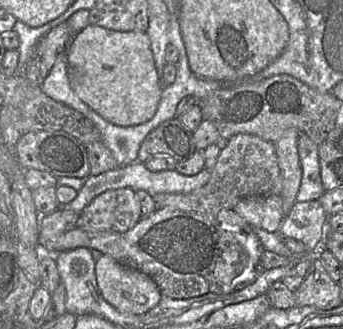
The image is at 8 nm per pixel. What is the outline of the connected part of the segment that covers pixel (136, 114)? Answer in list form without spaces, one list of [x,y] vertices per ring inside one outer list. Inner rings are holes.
[[[88,24],[71,38],[66,60],[72,90],[105,120],[126,127],[145,123],[155,115],[163,85],[145,32],[122,32]]]

